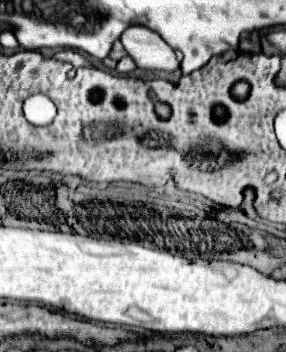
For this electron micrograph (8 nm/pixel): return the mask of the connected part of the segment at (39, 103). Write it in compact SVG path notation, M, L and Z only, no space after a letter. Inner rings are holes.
M36 94L24 102L24 116L36 126L44 126L50 124L50 120L54 118L54 108L50 106L50 100L46 96Z

